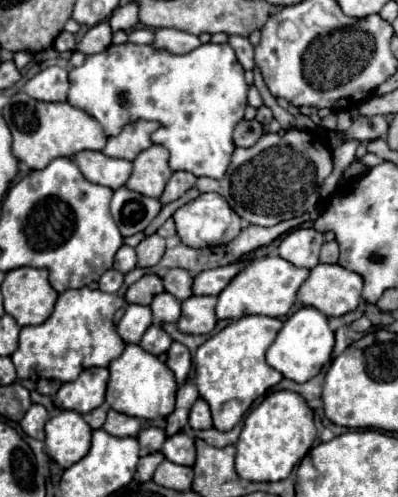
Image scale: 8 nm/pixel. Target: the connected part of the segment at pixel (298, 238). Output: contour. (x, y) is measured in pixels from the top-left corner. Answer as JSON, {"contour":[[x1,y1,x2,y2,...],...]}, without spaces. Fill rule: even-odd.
{"contour":[[295,229,279,245,279,255,297,267,313,269,319,263,319,249,325,235,317,229]]}

